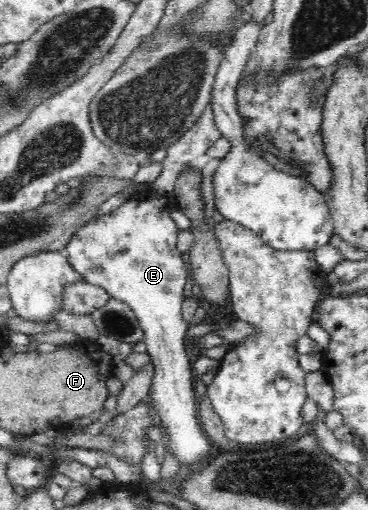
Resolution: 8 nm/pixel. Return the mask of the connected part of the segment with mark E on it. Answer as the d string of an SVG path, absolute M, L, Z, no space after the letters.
M150 189L146 200L125 201L108 215L88 221L87 225L74 233L74 237L70 239L64 252L74 269L82 274L84 281L106 289L110 297L126 303L138 318L144 330L147 352L154 362L155 369L148 399L151 399L151 407L158 416L158 426L165 433L167 453L171 453L171 456L182 467L192 467L196 463L204 463L204 461L213 459L214 444L204 433L199 421L197 407L199 396L195 391L190 361L186 354L186 343L184 343L190 325L183 317L184 285L186 285L188 275L181 258L183 253L176 248L176 237L180 229L170 215L177 208L178 202L173 193L164 196Z

